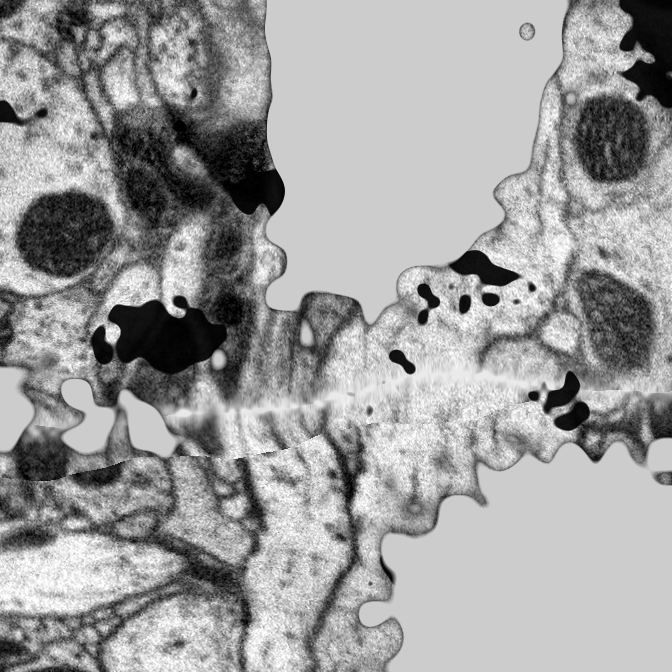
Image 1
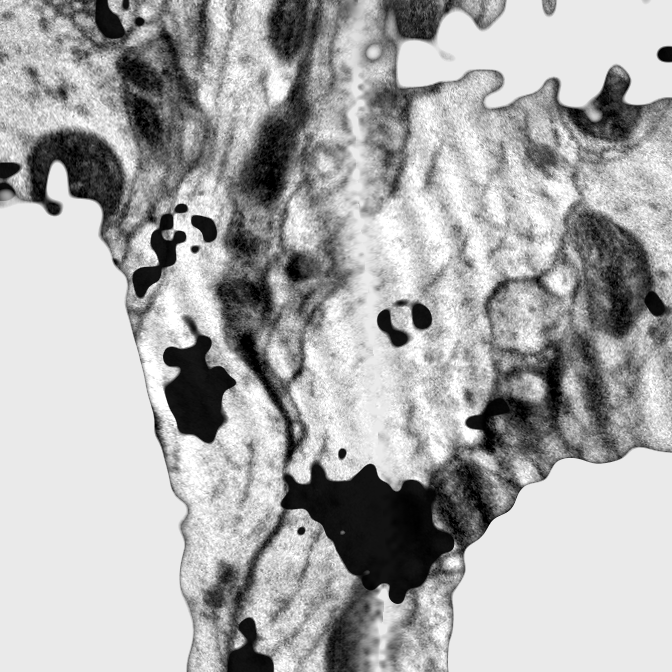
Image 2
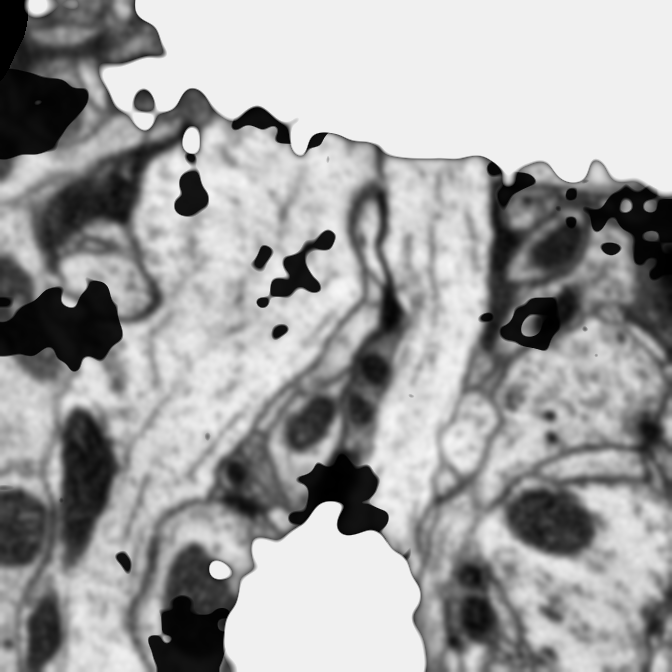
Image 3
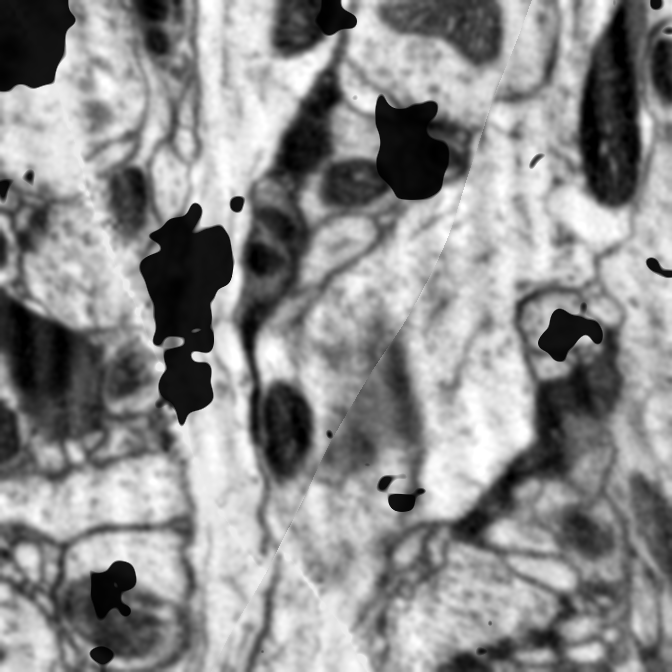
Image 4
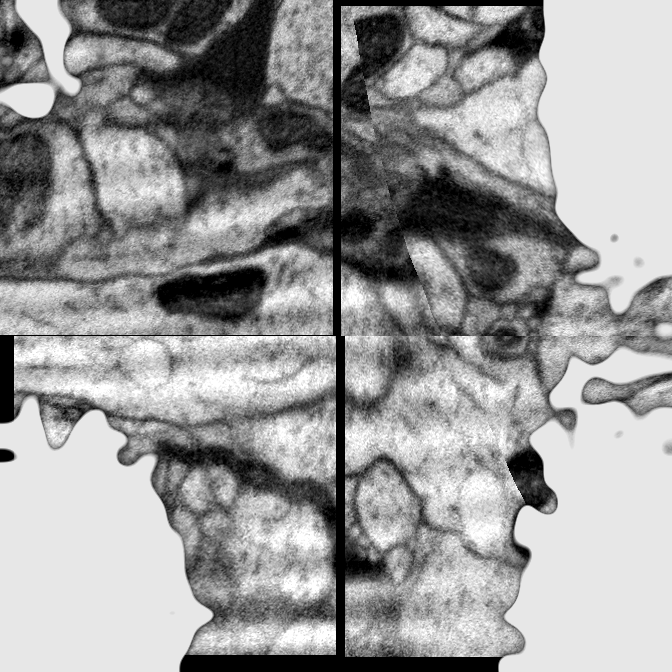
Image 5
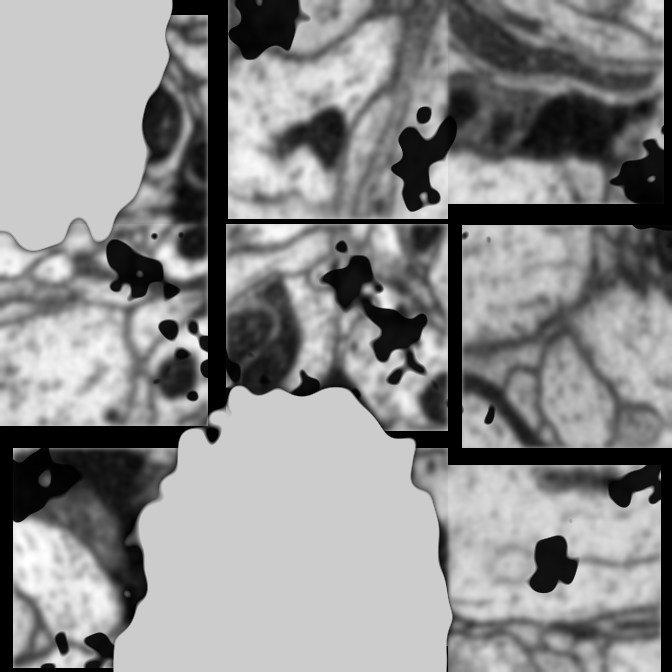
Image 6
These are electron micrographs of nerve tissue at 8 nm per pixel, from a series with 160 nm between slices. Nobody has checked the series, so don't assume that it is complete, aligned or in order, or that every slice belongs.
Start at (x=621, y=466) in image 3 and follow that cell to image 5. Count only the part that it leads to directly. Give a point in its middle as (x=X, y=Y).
(x=432, y=26)

